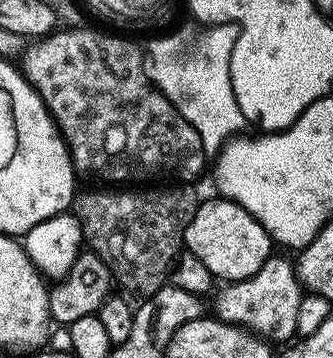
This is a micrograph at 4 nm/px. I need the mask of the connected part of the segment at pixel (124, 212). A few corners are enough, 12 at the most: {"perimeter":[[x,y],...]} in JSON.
{"perimeter":[[190,183],[79,192],[111,278],[167,284],[200,196]]}

